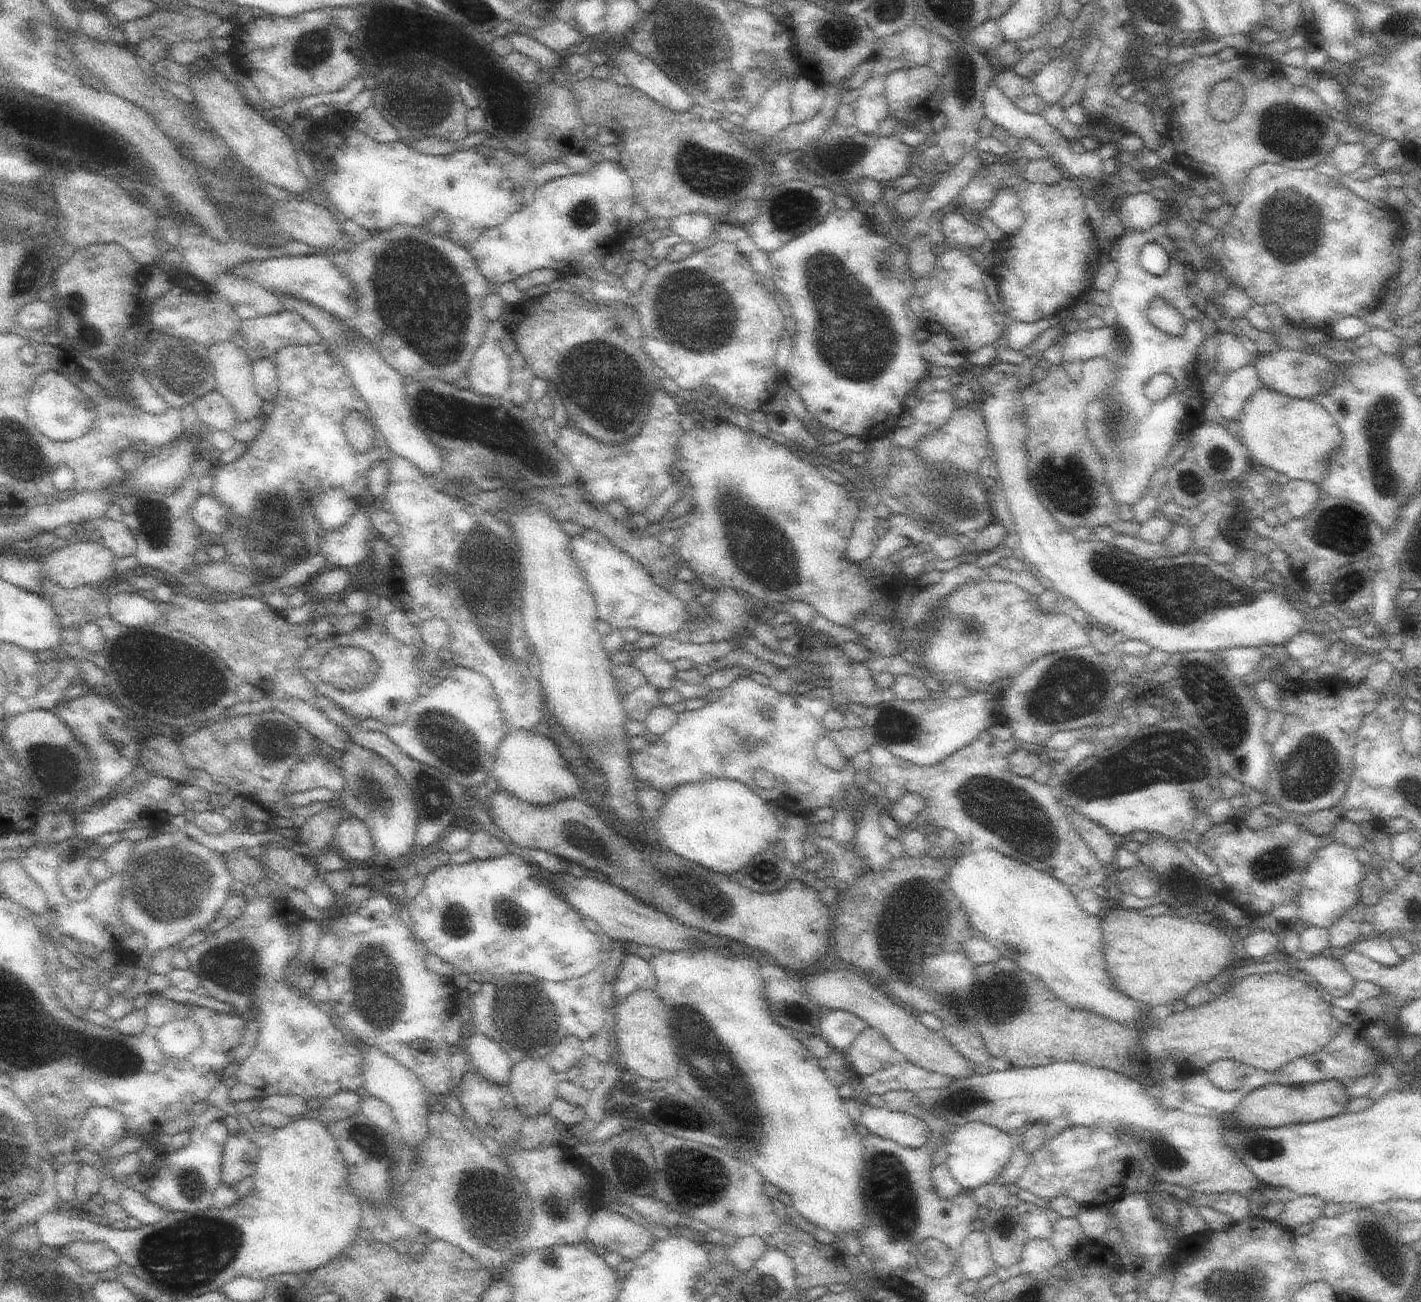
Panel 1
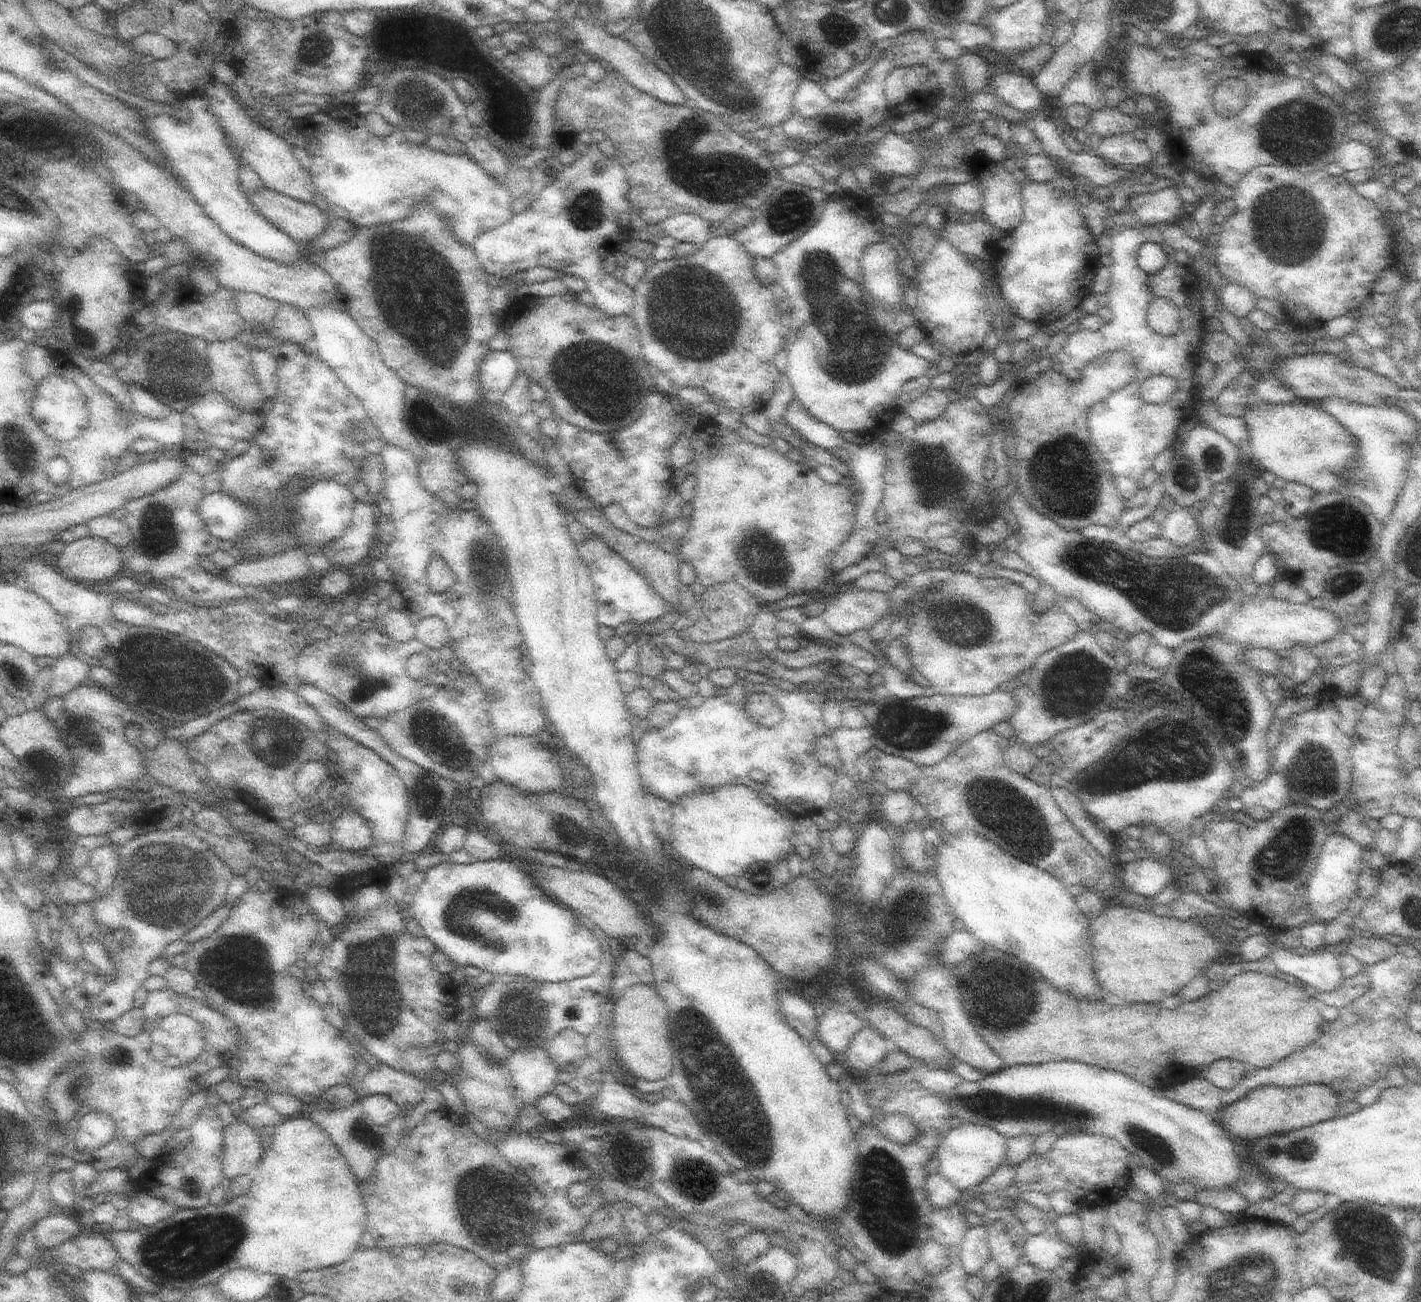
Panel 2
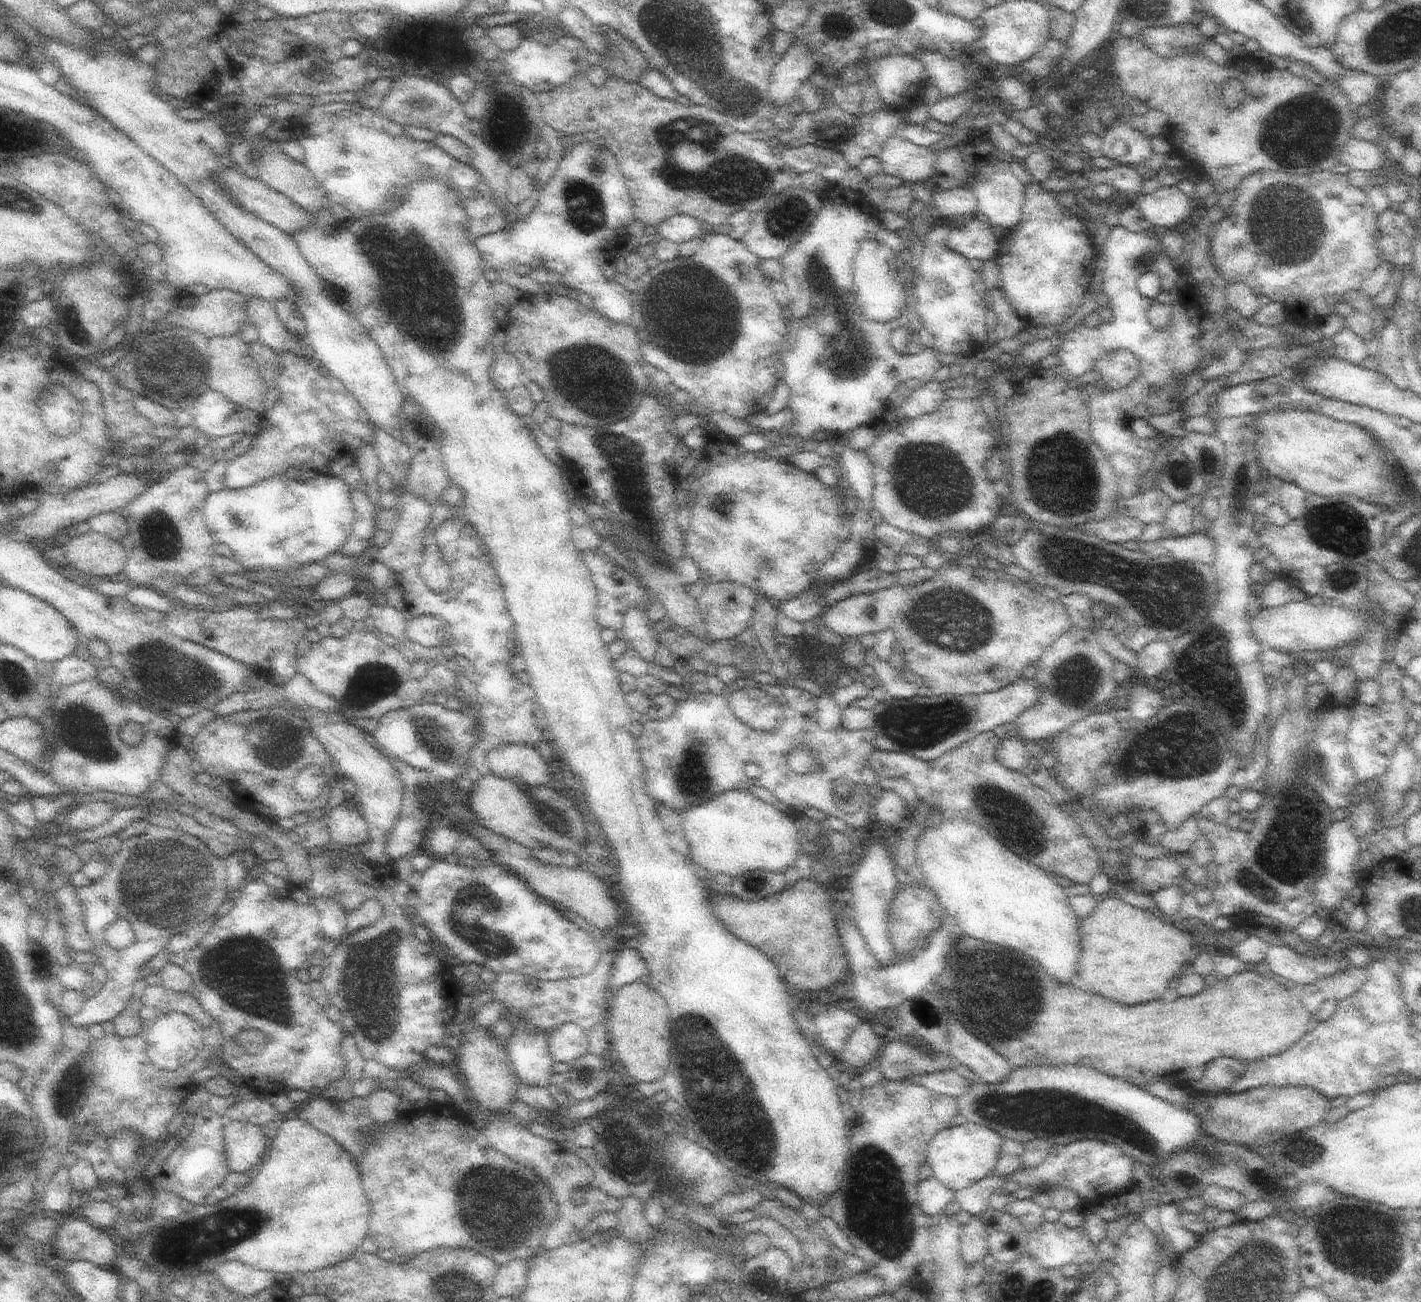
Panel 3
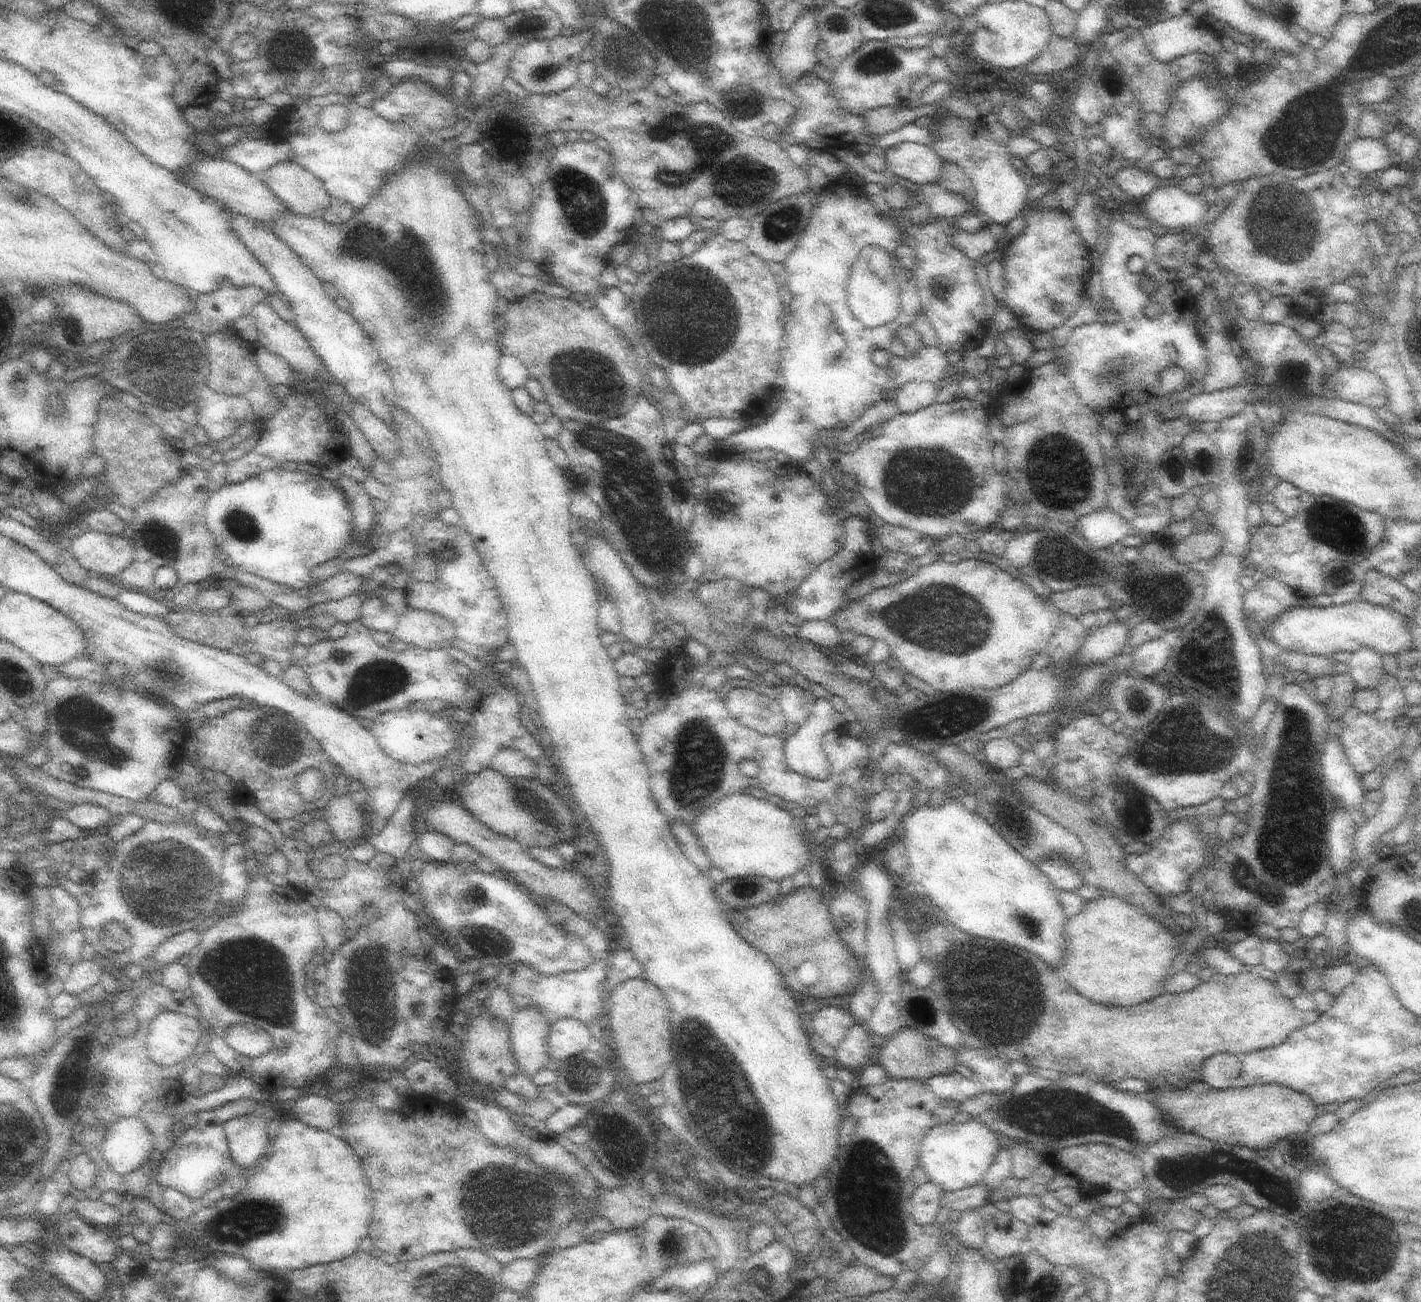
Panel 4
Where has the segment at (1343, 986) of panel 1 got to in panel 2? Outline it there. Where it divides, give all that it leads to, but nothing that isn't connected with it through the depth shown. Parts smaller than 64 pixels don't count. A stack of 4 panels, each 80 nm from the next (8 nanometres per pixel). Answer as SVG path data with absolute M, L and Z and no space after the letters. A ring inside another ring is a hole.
M1277 945L1269 957L1282 974L1293 976L1308 986L1315 987L1317 992L1338 990L1344 982L1339 955L1332 949L1299 955L1299 951L1295 949Z

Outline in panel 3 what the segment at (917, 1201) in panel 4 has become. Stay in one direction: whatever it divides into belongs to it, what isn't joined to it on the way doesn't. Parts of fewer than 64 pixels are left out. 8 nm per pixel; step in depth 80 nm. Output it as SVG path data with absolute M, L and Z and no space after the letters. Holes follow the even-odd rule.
M930 1177L918 1186L918 1202L922 1212L934 1218L944 1212L944 1208L955 1201L956 1191L948 1188L938 1178Z

